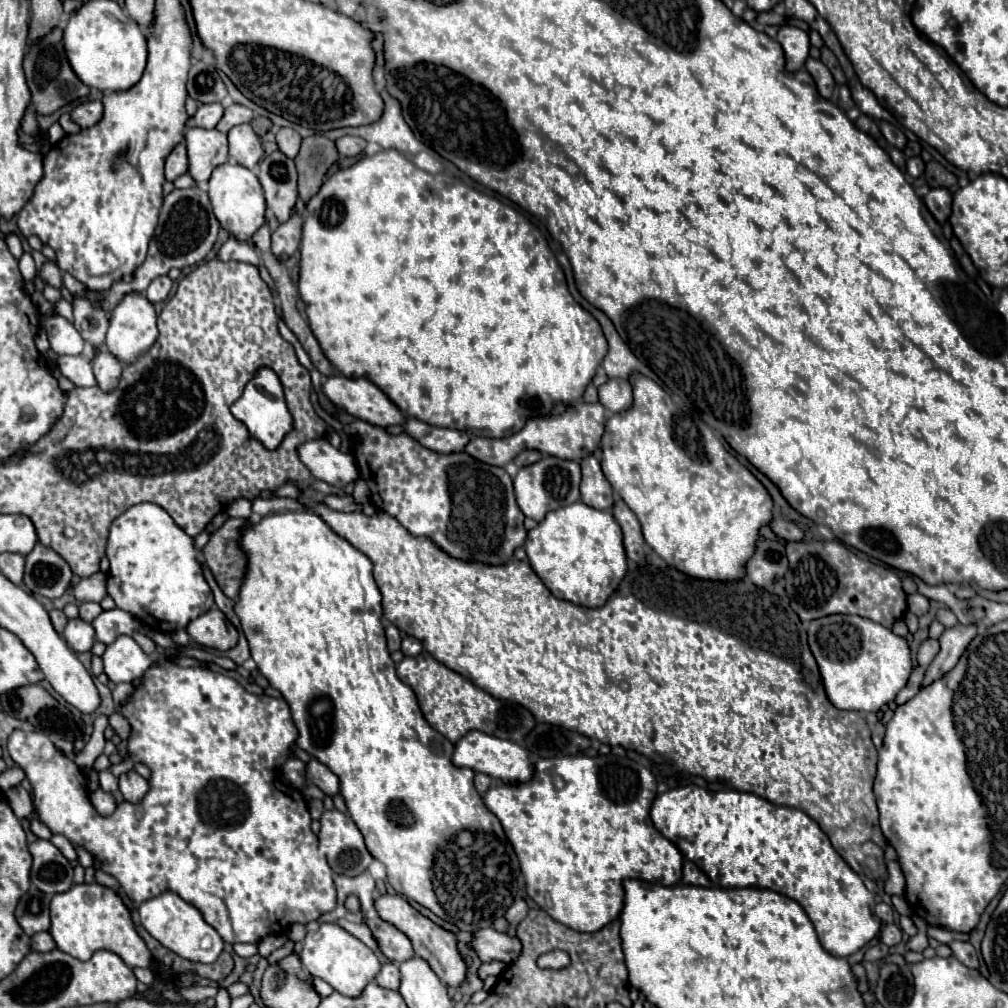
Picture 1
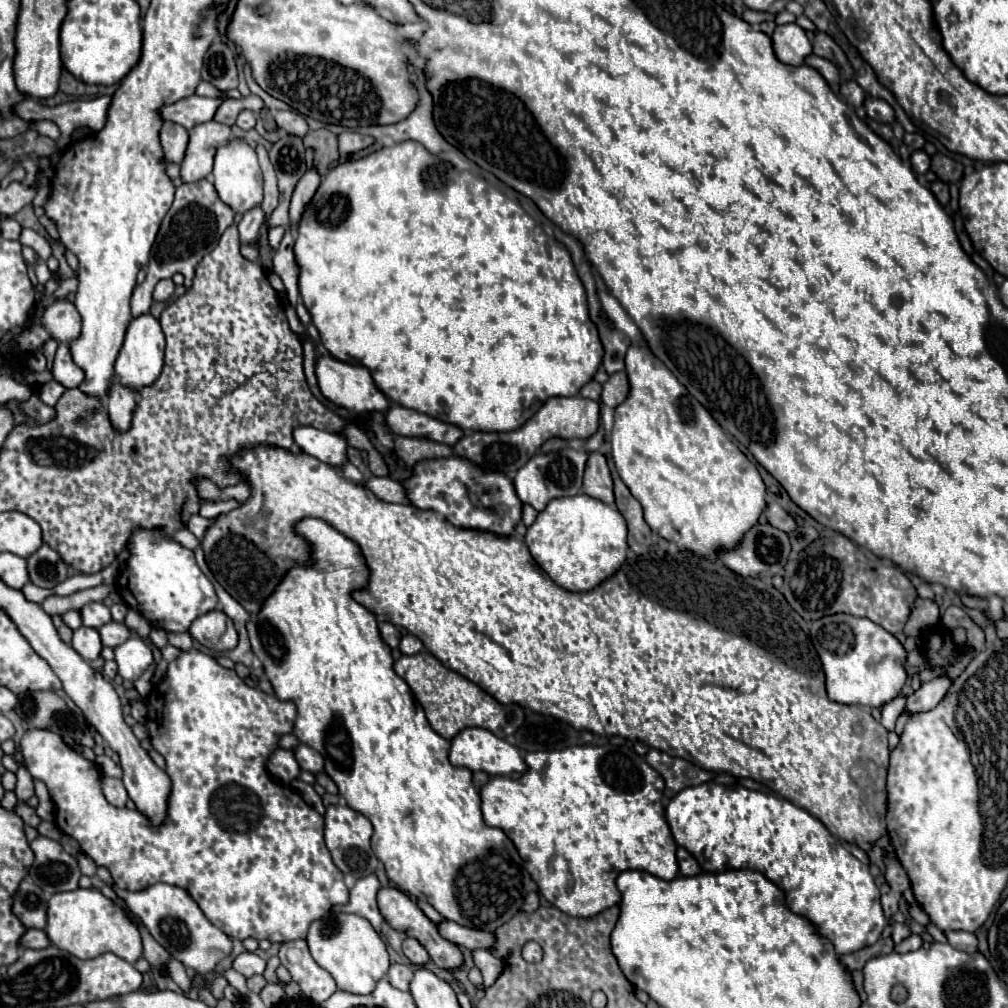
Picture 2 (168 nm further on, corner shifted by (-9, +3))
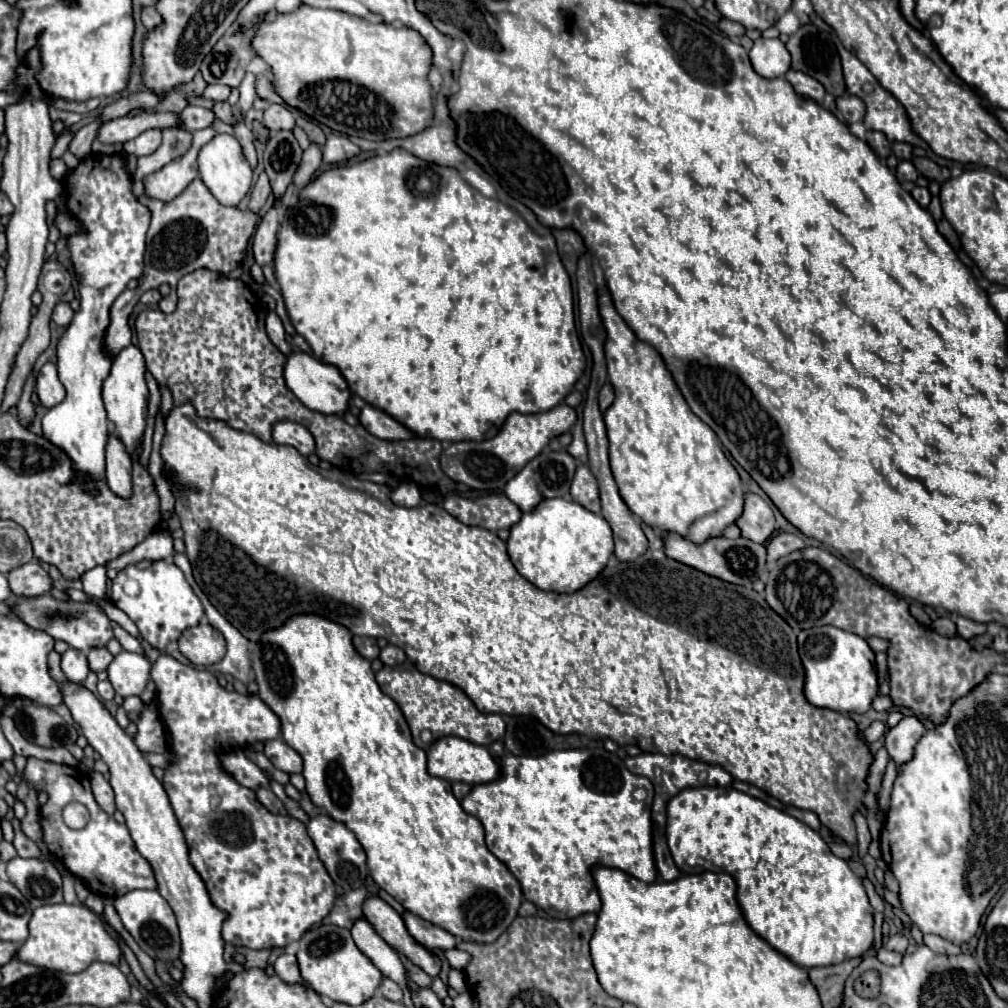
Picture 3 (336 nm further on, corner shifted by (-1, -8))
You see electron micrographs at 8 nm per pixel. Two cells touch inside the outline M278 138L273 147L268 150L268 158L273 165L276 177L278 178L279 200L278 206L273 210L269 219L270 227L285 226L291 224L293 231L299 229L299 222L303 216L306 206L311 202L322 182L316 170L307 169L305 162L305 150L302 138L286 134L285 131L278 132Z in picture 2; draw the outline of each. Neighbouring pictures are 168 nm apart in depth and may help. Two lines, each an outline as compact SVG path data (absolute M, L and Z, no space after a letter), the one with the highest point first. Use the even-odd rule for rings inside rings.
M285 131L278 133L277 141L268 150L268 158L278 178L279 191L278 206L270 216L269 225L287 227L290 224L290 200L297 183L308 171L305 162L306 148L302 138L286 134Z
M313 168L306 171L305 175L297 183L297 187L290 200L289 210L290 224L293 231L298 231L299 222L301 221L304 210L309 202L311 202L311 199L313 199L313 196L315 196L315 192L317 192L321 185L322 179Z

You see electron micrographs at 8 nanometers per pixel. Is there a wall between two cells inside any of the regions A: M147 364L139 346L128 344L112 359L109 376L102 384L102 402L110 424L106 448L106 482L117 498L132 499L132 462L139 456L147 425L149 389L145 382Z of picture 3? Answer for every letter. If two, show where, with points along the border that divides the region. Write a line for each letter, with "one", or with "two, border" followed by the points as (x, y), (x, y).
A: two, border (110, 435), (124, 447), (124, 451), (133, 460)

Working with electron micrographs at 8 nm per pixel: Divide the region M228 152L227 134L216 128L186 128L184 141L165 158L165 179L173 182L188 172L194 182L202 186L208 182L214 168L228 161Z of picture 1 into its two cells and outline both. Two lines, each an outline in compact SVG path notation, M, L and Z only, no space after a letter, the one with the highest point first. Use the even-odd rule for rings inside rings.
M186 128L184 142L188 157L188 174L200 186L208 182L214 168L228 161L227 134L216 128Z
M180 142L170 153L164 161L165 179L174 181L178 176L184 175L188 172L188 157L185 142Z

